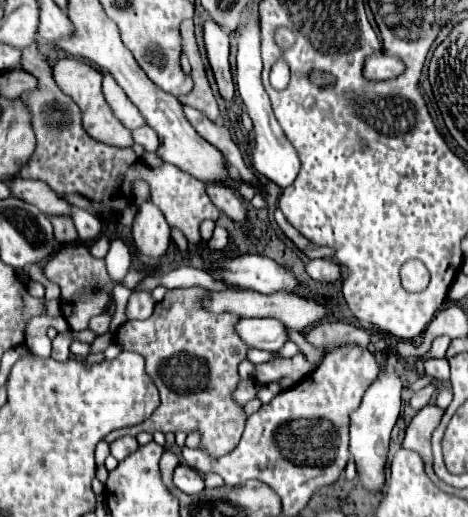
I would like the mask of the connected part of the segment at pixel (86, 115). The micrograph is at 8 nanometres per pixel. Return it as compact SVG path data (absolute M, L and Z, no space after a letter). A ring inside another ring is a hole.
M62 58L56 62L56 66L52 68L52 74L54 74L54 80L56 84L60 86L60 90L64 94L68 94L78 106L80 106L80 112L82 112L82 124L84 124L84 130L90 134L90 138L98 140L98 142L106 142L106 144L112 144L112 146L120 146L120 148L126 148L126 146L132 146L134 140L130 136L130 130L126 130L114 116L112 116L112 110L108 108L104 96L102 96L102 78L100 78L100 72L96 68L92 68L90 64L82 62L82 60L74 60L74 58Z

